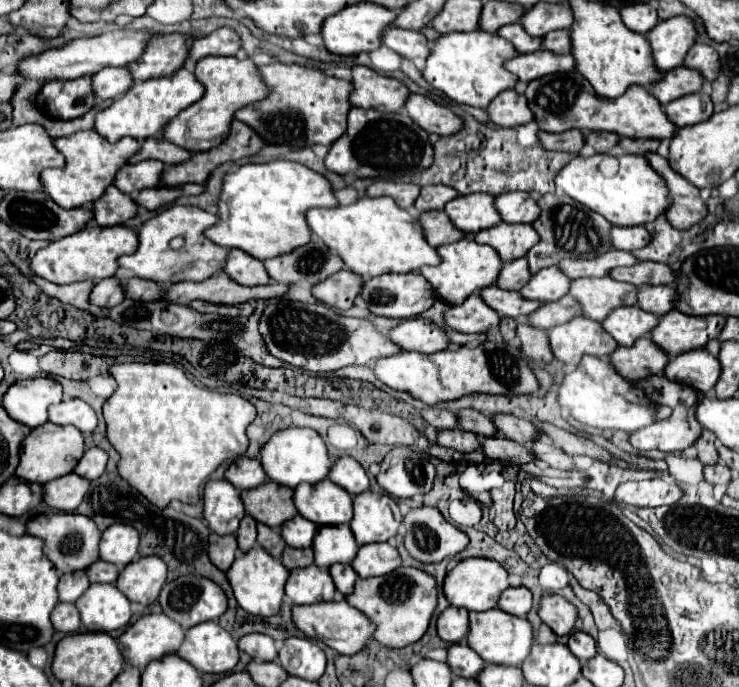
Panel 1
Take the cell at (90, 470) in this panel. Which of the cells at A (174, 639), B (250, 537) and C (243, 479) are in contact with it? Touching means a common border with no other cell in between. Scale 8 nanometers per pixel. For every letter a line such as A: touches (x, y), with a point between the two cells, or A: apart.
A: apart
B: apart
C: apart

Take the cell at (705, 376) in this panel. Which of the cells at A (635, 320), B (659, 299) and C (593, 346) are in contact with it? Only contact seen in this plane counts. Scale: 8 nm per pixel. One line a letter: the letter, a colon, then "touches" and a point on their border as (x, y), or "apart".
A: apart
B: apart
C: apart

